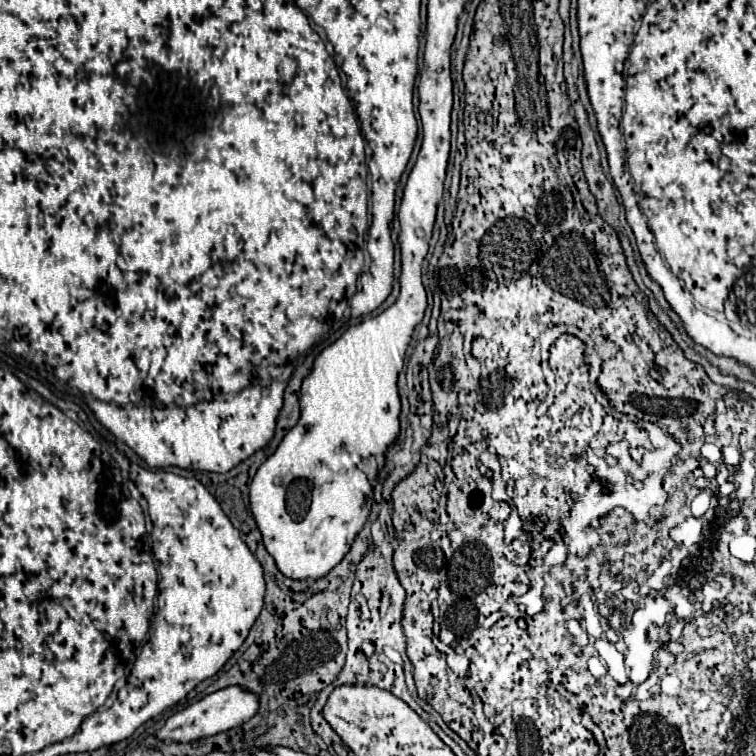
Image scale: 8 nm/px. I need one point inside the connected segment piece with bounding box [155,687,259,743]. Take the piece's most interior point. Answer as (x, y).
(223, 710)

